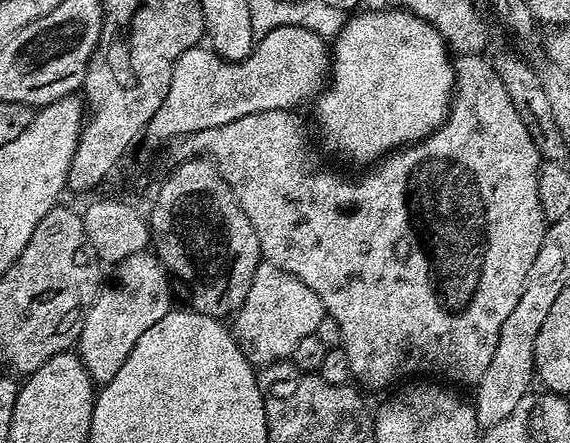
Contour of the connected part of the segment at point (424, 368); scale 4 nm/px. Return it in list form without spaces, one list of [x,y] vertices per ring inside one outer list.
[[[460,54],[454,59],[453,65],[455,88],[446,120],[428,138],[412,142],[410,146],[378,159],[368,169],[372,170],[360,178],[342,178],[337,171],[319,166],[318,160],[311,155],[311,138],[302,120],[298,118],[298,113],[289,110],[253,112],[253,116],[241,116],[241,120],[233,120],[233,124],[221,124],[221,128],[205,128],[205,132],[188,134],[178,143],[184,159],[209,156],[210,161],[215,163],[225,184],[229,184],[237,204],[241,204],[245,216],[249,216],[253,232],[257,232],[262,261],[289,272],[301,280],[305,288],[313,288],[313,292],[317,292],[326,317],[337,320],[341,328],[341,348],[345,356],[349,356],[352,375],[357,382],[359,378],[360,387],[368,386],[371,390],[383,390],[393,385],[398,378],[407,378],[410,374],[436,374],[439,377],[436,379],[444,383],[460,382],[463,386],[474,387],[481,376],[485,376],[485,368],[489,368],[493,352],[497,352],[501,324],[505,324],[509,312],[513,312],[517,300],[521,300],[525,276],[529,276],[529,268],[533,268],[533,260],[537,260],[537,252],[541,252],[543,237],[547,235],[549,223],[543,214],[539,195],[541,159],[537,144],[533,144],[529,130],[522,123],[521,116],[517,116],[517,108],[513,108],[513,100],[509,100],[509,92],[505,92],[501,76],[497,76],[483,54]]]

